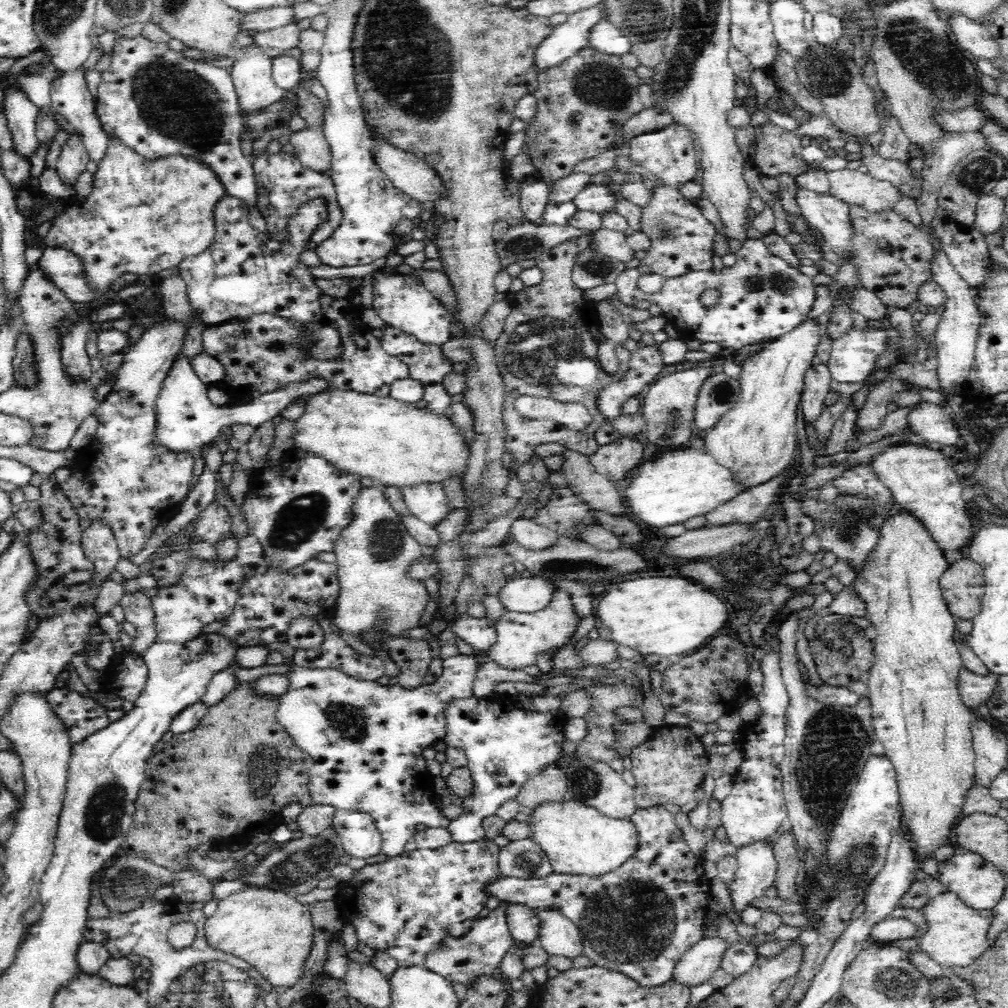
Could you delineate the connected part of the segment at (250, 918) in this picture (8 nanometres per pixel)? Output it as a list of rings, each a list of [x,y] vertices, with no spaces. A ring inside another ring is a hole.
[[[246,887],[224,899],[218,900],[218,909],[213,916],[207,918],[203,929],[207,945],[215,951],[226,952],[236,959],[255,968],[264,976],[271,986],[288,989],[302,978],[306,960],[313,948],[314,926],[311,922],[311,908],[296,900],[296,896],[266,887]]]

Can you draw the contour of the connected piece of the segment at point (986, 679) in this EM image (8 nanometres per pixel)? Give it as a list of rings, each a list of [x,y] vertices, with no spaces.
[[[962,667],[959,672],[959,695],[968,708],[976,711],[980,704],[985,704],[992,696],[997,682],[997,674],[988,672],[986,676],[982,676]]]

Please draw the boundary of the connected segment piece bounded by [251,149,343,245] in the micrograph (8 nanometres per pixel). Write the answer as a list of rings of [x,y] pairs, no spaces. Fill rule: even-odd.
[[[266,149],[263,152],[251,156],[256,183],[258,183],[258,200],[256,206],[265,219],[270,233],[277,233],[285,230],[289,225],[292,214],[296,212],[302,204],[314,200],[314,198],[325,200],[328,208],[327,219],[319,224],[318,230],[312,235],[312,242],[320,244],[323,240],[330,239],[330,236],[338,229],[342,220],[343,212],[338,204],[333,180],[324,173],[319,173],[306,168],[298,157],[293,153],[280,151],[271,154]]]

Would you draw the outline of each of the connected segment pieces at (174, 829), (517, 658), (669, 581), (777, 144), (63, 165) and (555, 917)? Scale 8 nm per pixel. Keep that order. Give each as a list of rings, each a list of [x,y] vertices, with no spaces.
[[[240,682],[237,687],[230,692],[230,694],[224,697],[224,700],[218,702],[214,706],[211,706],[206,712],[206,716],[202,718],[200,724],[190,732],[185,732],[179,735],[173,735],[169,741],[165,742],[164,748],[158,753],[153,753],[148,760],[146,766],[145,775],[146,778],[141,784],[138,792],[138,798],[135,801],[134,820],[128,830],[120,852],[133,857],[142,858],[144,860],[150,860],[158,866],[166,867],[166,870],[170,871],[182,871],[184,868],[189,867],[189,856],[192,850],[197,850],[198,846],[204,842],[204,840],[214,840],[216,836],[222,836],[222,838],[230,838],[232,834],[244,834],[248,830],[256,830],[256,828],[250,828],[252,824],[258,824],[258,822],[264,822],[268,818],[274,818],[274,814],[278,812],[278,816],[282,812],[282,808],[288,806],[291,802],[299,802],[309,792],[309,770],[314,764],[314,761],[310,758],[310,755],[302,748],[294,744],[294,739],[290,736],[290,733],[278,722],[276,717],[278,711],[277,697],[270,695],[258,695],[254,689],[252,689],[252,682]]]
[[[556,589],[550,604],[538,612],[521,613],[506,611],[495,623],[497,637],[487,650],[489,657],[508,670],[522,670],[535,661],[539,653],[547,649],[563,647],[568,639],[576,634],[577,616],[571,606],[570,595],[563,590]]]
[[[636,576],[626,581],[608,585],[602,594],[595,616],[602,626],[610,628],[612,640],[622,646],[630,646],[641,655],[657,655],[658,658],[675,659],[703,647],[720,628],[726,626],[728,609],[726,603],[700,584],[681,576]]]
[[[769,121],[759,126],[758,131],[761,135],[755,139],[756,164],[764,175],[790,174],[796,178],[809,169],[802,157],[804,146],[800,136]]]
[[[70,131],[54,169],[64,184],[74,186],[78,175],[86,170],[89,160],[90,155],[87,154],[79,136]]]
[[[556,909],[535,910],[539,919],[538,943],[551,956],[569,959],[583,956],[582,936],[579,929]]]

